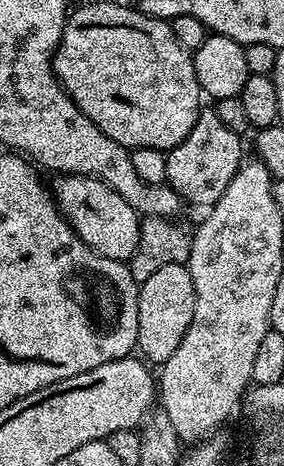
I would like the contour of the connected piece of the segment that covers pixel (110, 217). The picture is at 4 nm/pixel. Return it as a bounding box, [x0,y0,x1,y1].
[54,175,142,261]

